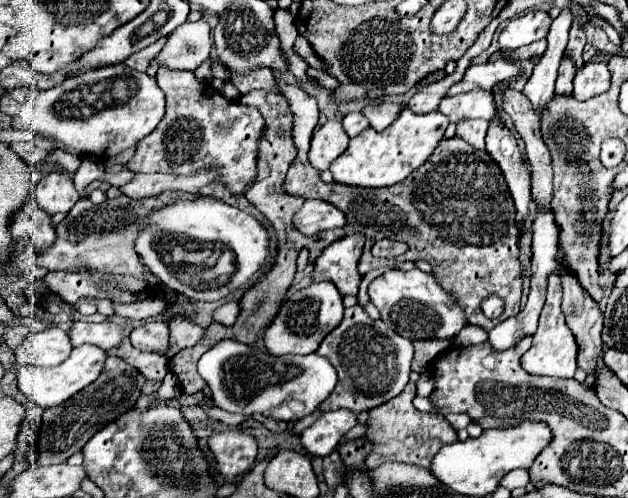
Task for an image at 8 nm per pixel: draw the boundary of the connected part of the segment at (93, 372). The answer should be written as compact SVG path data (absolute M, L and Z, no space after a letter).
M82 345L82 347L74 347L70 357L66 361L62 361L56 367L20 367L16 373L16 381L18 381L18 389L30 399L34 401L34 405L46 409L46 407L54 407L66 399L70 399L72 395L76 395L78 391L82 391L86 385L90 385L92 381L98 379L102 367L106 361L106 353L94 345Z

